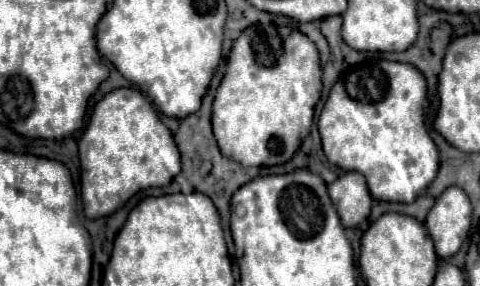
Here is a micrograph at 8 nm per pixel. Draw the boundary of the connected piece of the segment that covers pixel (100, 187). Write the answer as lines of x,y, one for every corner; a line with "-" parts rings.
117,88
105,94
93,108
89,124
79,138
79,160
81,160
81,200
87,218
101,218
113,214
123,202
135,192
151,186
167,186
179,172
181,160
179,150
173,142
173,134
155,114
149,98
133,88

